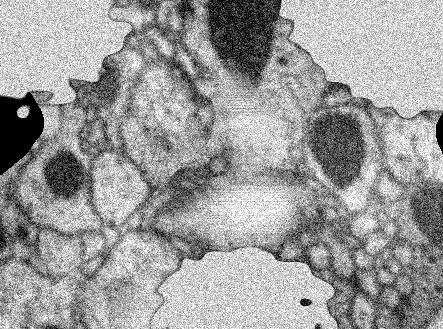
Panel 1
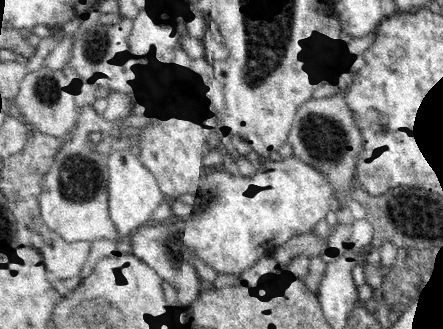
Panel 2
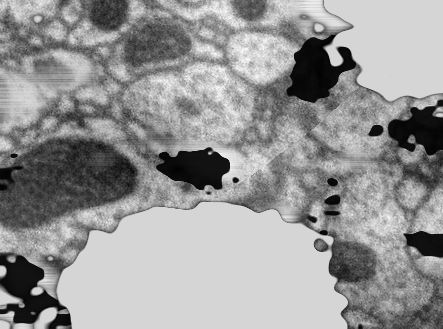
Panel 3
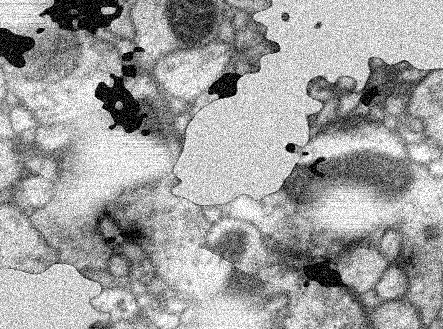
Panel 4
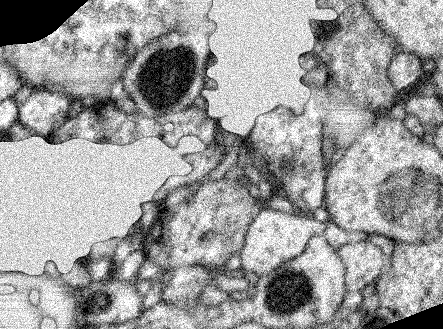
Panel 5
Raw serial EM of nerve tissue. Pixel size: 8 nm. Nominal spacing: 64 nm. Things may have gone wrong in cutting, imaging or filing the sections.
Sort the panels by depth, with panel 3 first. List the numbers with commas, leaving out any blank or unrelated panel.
3, 1, 5, 2, 4

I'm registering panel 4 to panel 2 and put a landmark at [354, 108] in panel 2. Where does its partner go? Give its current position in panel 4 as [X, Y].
[289, 298]

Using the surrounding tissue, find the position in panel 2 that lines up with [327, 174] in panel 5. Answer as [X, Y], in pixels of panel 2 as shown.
[157, 272]

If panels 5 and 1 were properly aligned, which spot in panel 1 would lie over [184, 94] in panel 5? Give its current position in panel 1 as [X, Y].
[313, 154]

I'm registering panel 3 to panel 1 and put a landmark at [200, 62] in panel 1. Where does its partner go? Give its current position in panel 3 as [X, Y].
[128, 135]

